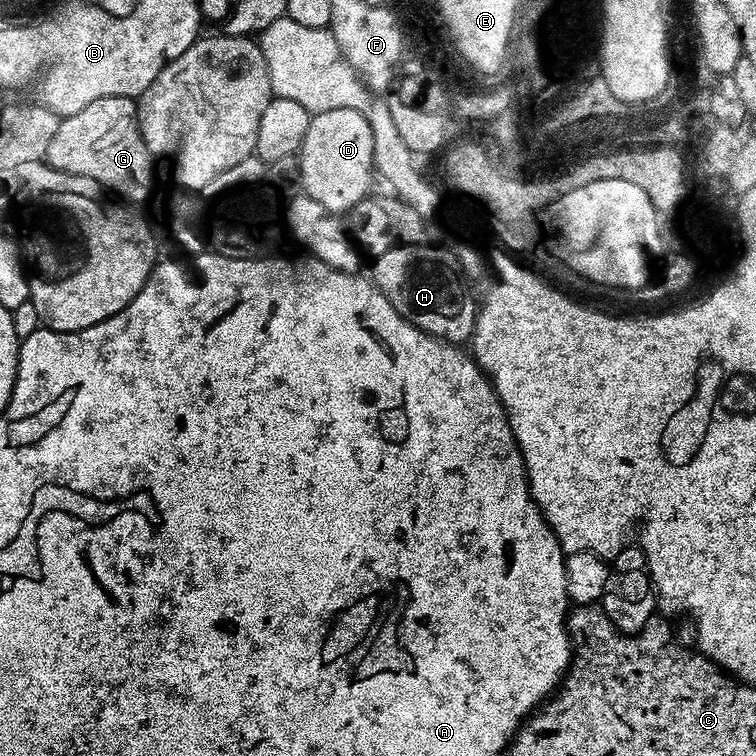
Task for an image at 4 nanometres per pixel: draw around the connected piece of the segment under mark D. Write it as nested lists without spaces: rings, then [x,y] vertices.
[[[339,108],[319,113],[314,120],[314,140],[322,178],[322,200],[332,210],[356,208],[372,192],[376,180],[378,137],[367,117],[358,110]]]

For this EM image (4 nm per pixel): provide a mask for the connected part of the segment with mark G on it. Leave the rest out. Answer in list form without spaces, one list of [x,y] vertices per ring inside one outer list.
[[[131,96],[98,98],[98,102],[90,102],[86,110],[63,117],[54,139],[59,165],[107,184],[129,201],[146,199],[152,192],[154,156],[144,140],[140,117],[137,101]]]

